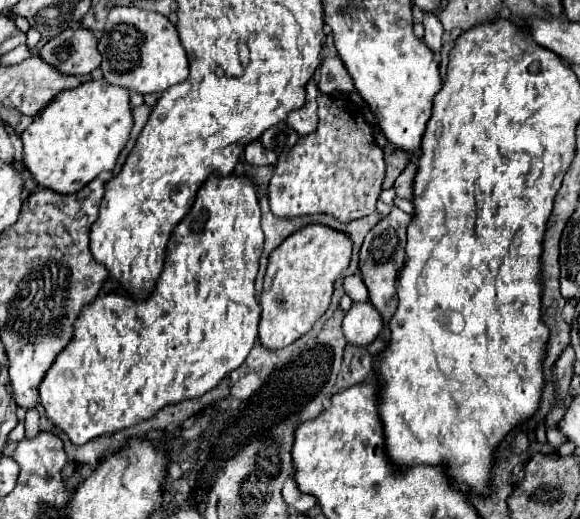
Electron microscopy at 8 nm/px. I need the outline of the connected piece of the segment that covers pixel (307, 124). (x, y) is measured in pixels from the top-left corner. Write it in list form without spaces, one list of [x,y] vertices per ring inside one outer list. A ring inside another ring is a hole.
[[[311,80],[307,84],[307,102],[301,110],[295,110],[287,116],[287,124],[299,134],[299,136],[307,136],[317,128],[317,94],[319,88],[315,86],[315,82]]]

